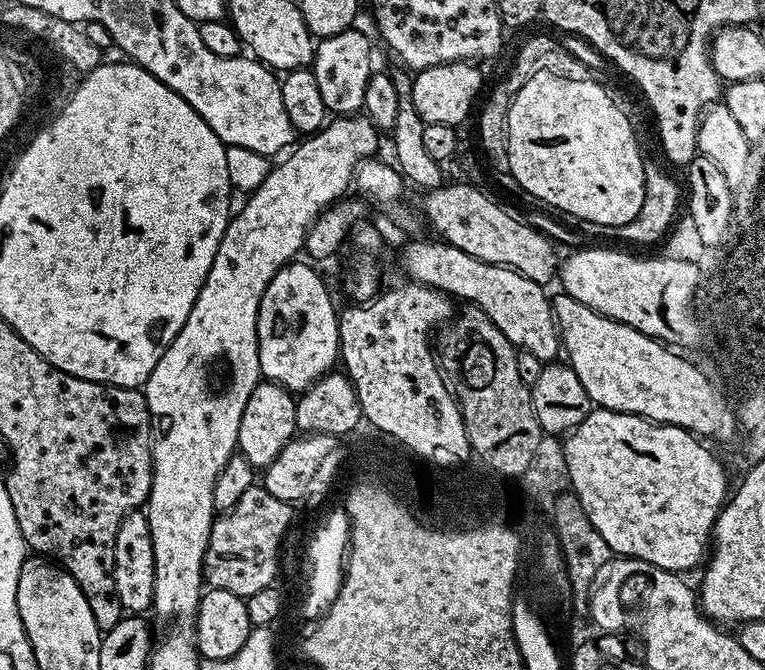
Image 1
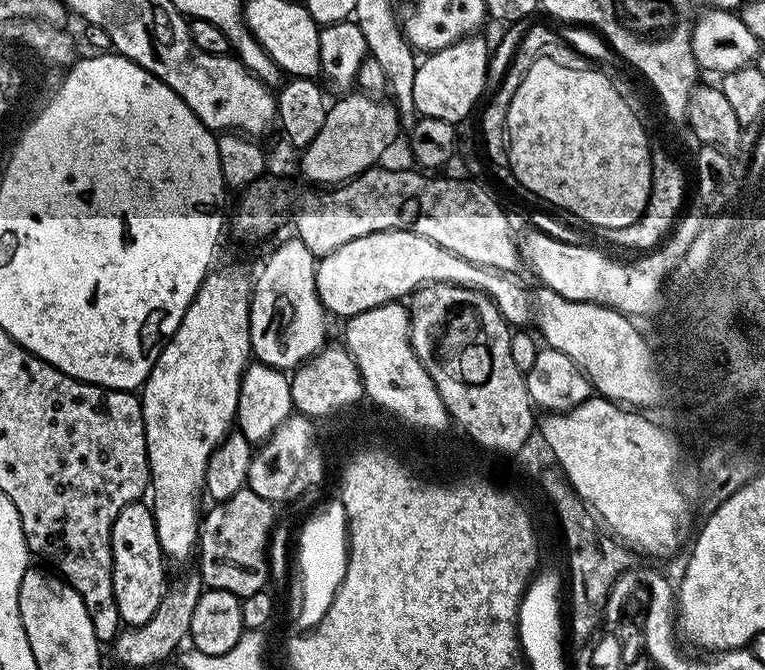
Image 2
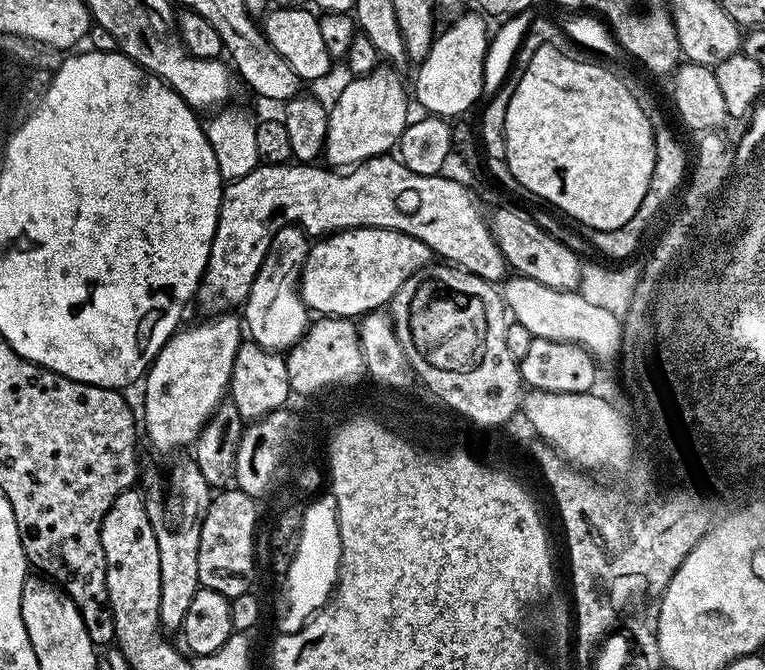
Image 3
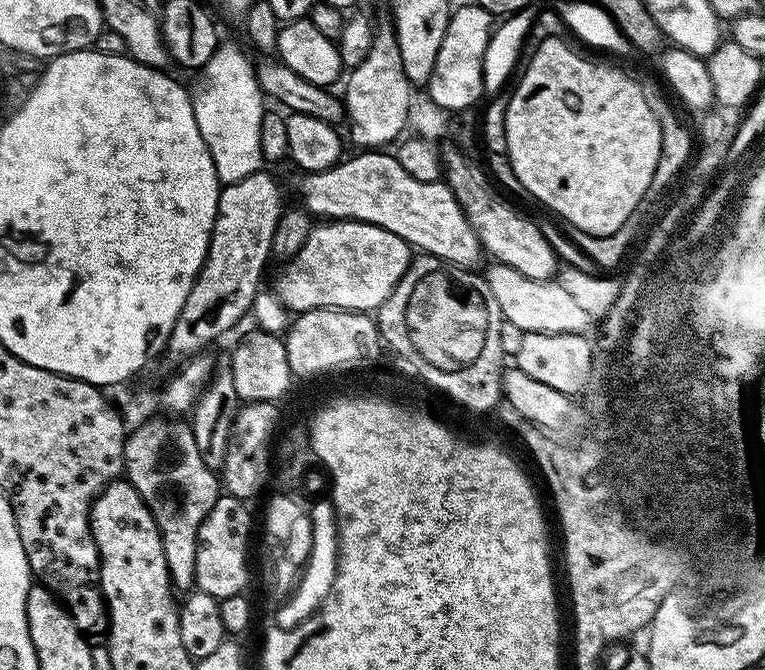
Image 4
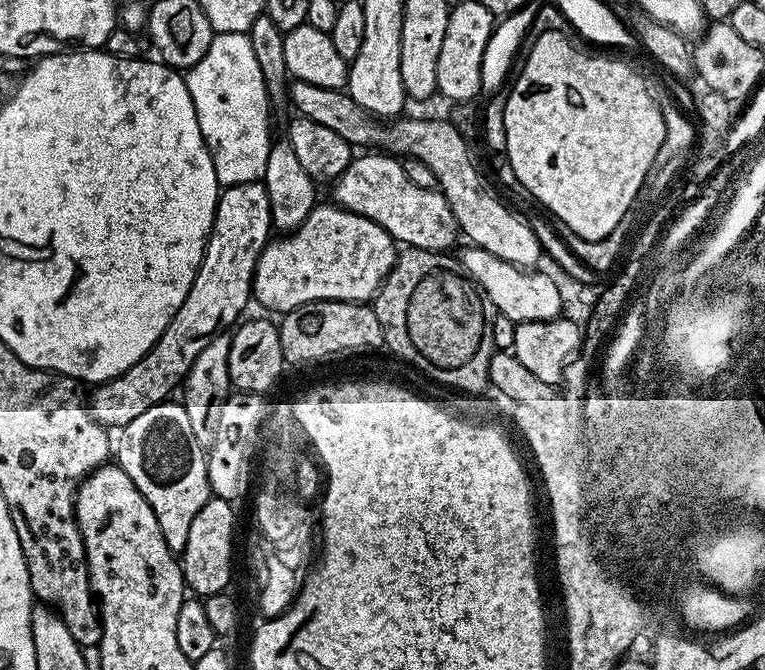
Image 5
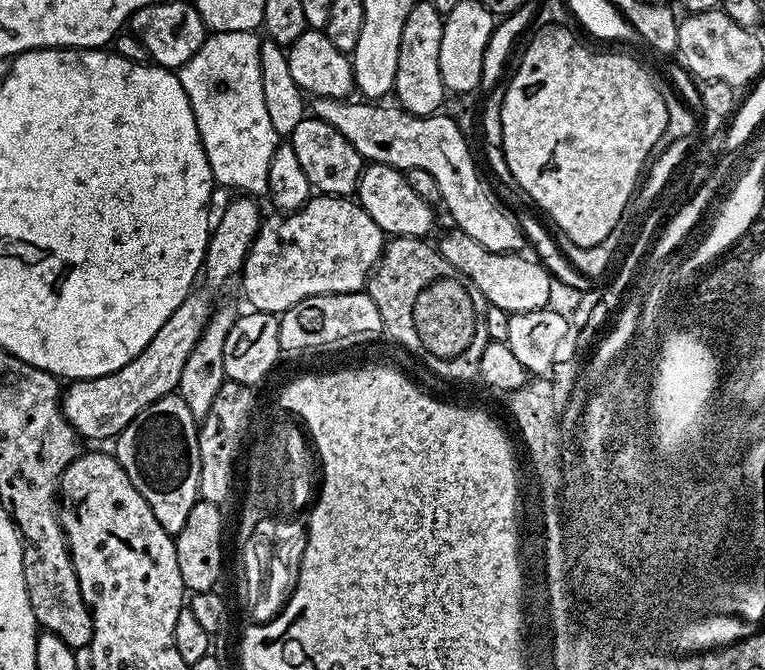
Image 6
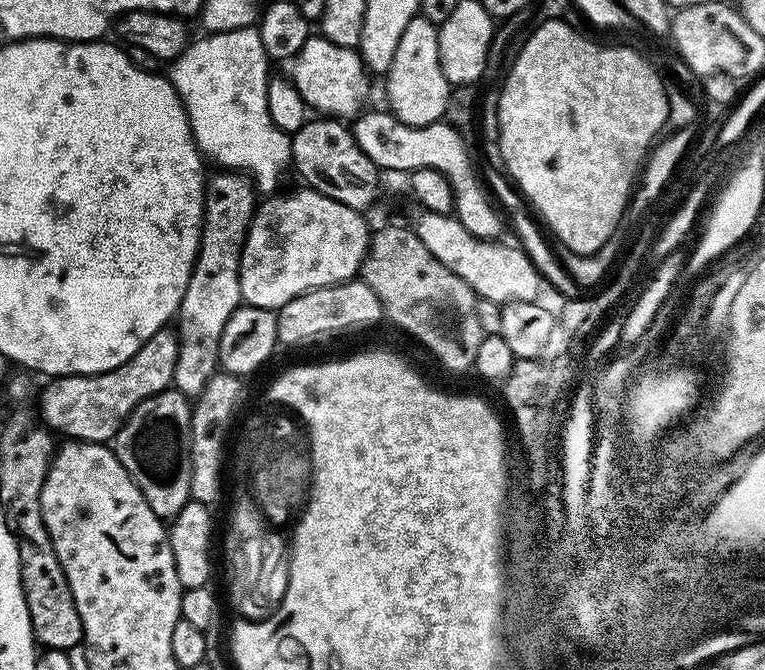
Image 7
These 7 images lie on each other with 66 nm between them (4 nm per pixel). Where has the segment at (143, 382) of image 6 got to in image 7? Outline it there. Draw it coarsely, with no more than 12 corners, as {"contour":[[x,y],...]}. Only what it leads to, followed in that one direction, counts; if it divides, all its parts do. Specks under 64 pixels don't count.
{"contour":[[161,330],[122,366],[57,376],[41,421],[111,441],[146,398],[173,387],[180,341]]}

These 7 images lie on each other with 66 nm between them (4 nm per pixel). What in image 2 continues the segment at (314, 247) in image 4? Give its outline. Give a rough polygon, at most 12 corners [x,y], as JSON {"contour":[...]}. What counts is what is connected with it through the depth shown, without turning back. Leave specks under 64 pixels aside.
{"contour":[[406,230],[319,257],[316,293],[341,318],[426,284],[486,294],[512,326],[534,316],[515,275]]}

